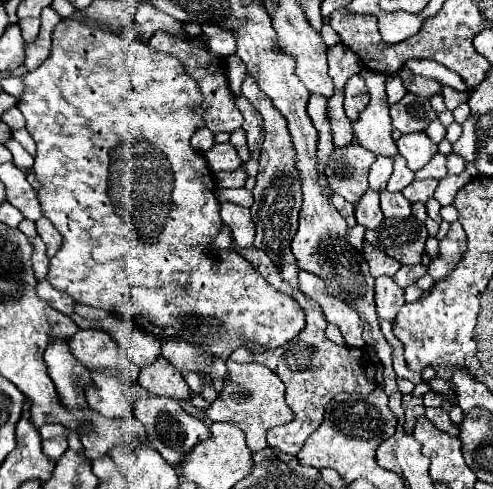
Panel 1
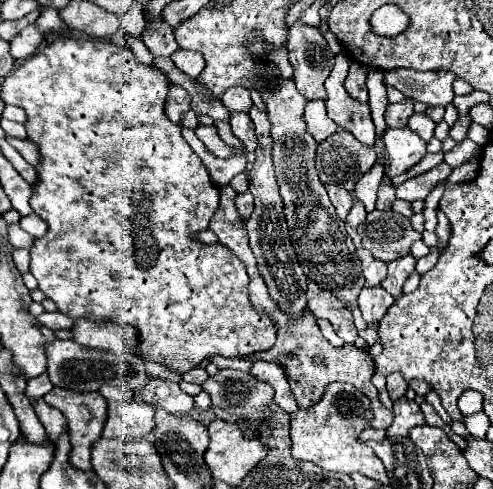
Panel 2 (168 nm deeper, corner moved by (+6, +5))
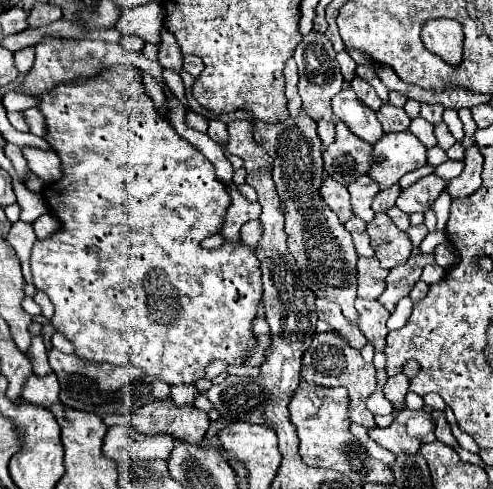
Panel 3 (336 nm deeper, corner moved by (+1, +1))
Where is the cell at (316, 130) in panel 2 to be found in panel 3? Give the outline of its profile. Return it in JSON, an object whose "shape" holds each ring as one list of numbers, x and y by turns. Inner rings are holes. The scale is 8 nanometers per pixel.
{"shape":[[317,121,319,125,319,137,323,141,323,145,331,145,335,141,335,125,333,123,327,123,327,121]]}

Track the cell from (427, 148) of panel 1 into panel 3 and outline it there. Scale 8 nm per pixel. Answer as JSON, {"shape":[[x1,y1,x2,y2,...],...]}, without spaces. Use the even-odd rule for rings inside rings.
{"shape":[[411,131,383,133,383,137,373,145,369,177,377,181,379,189,387,189,399,179,423,167,427,163,427,149]]}

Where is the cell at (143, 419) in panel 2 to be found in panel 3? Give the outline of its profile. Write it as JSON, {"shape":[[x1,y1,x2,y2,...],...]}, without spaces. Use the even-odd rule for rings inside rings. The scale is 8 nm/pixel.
{"shape":[[111,427,103,439,103,455,115,463,167,459,171,451,171,437,145,437,125,427]]}

